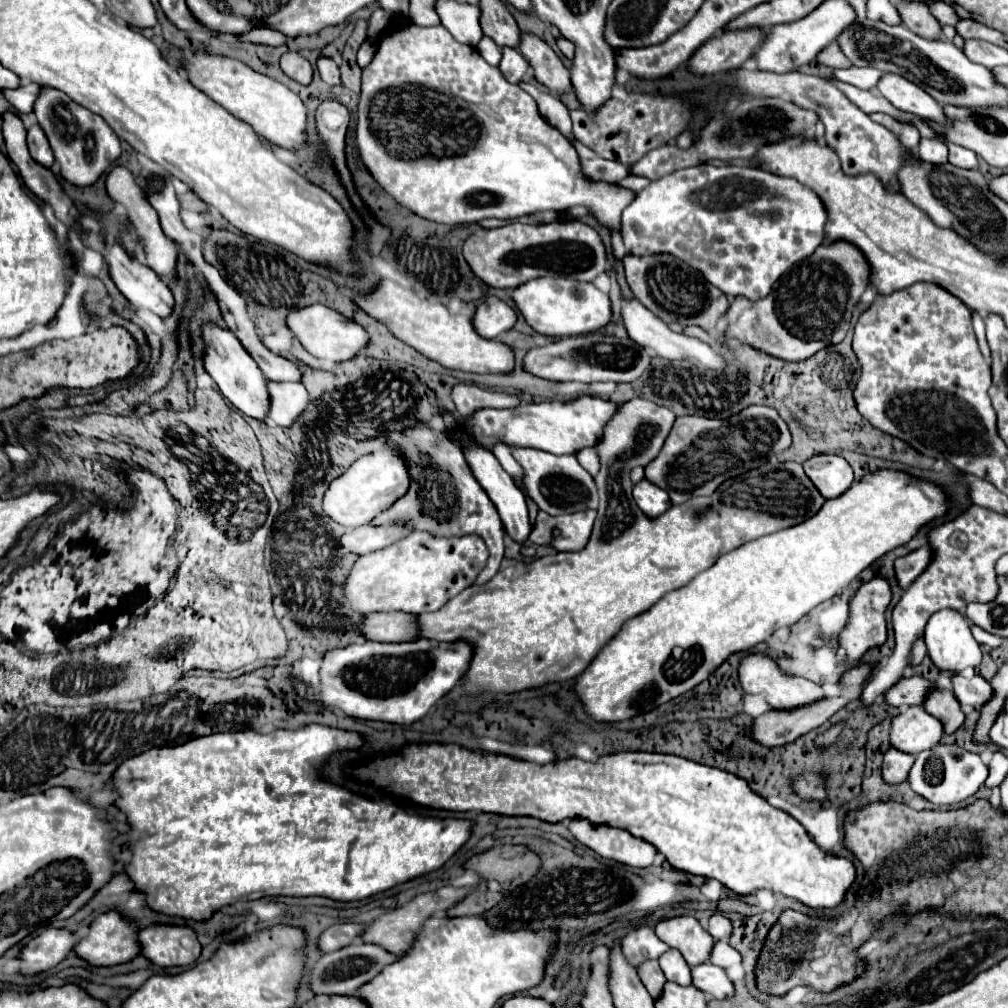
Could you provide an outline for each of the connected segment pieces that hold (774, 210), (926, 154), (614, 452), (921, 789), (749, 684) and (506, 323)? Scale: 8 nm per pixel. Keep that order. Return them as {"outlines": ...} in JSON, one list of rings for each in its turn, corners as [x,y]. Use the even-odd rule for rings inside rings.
{"outlines":[[[[699,164],[653,180],[645,190],[641,190],[623,210],[619,232],[627,254],[671,254],[699,270],[705,280],[721,288],[725,296],[761,300],[771,292],[783,272],[787,272],[795,262],[811,256],[811,252],[823,244],[825,222],[827,214],[819,196],[795,178],[775,176],[757,168]]],[[[921,138],[919,142],[919,158],[931,164],[945,164],[947,162],[947,148],[945,142],[933,138]]],[[[633,398],[625,402],[619,412],[609,420],[603,438],[597,442],[597,452],[601,458],[601,470],[595,476],[599,488],[599,510],[591,540],[581,552],[557,552],[529,564],[517,562],[505,570],[499,570],[483,586],[465,588],[441,610],[417,616],[417,638],[437,642],[467,640],[473,648],[471,666],[461,678],[465,694],[515,694],[521,690],[541,688],[553,682],[565,682],[575,678],[591,664],[593,656],[597,656],[597,652],[619,632],[625,620],[649,610],[667,592],[689,584],[699,572],[711,568],[719,556],[739,548],[749,540],[809,520],[825,504],[825,498],[807,478],[801,464],[767,462],[759,470],[745,472],[745,478],[739,476],[727,480],[711,496],[693,498],[685,504],[671,506],[669,512],[657,518],[645,516],[631,496],[633,484],[629,472],[635,466],[647,466],[659,454],[673,422],[675,414],[669,408],[643,398]],[[723,494],[735,494],[735,504],[727,504],[723,500]]],[[[937,744],[929,750],[929,754],[927,750],[923,750],[915,758],[907,780],[919,796],[927,798],[935,806],[953,806],[967,800],[979,790],[979,786],[983,786],[983,782],[987,780],[987,766],[977,754],[967,752],[955,744]]],[[[751,654],[747,658],[743,658],[741,666],[739,666],[739,682],[743,686],[743,690],[747,694],[759,694],[765,698],[765,702],[773,708],[773,710],[793,710],[793,708],[803,708],[809,704],[815,704],[819,700],[825,698],[825,692],[819,684],[805,680],[805,678],[795,678],[795,676],[787,676],[785,672],[779,670],[777,662],[771,660],[765,654]]],[[[487,298],[475,310],[473,328],[477,328],[479,336],[493,340],[499,334],[511,330],[515,320],[517,320],[517,312],[511,306],[507,306],[499,298]]]]}

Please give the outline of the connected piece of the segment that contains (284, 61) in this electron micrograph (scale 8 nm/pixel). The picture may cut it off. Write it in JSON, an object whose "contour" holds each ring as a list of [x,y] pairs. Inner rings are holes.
{"contour":[[[289,52],[281,58],[281,70],[299,84],[311,84],[313,80],[313,66],[297,52]]]}

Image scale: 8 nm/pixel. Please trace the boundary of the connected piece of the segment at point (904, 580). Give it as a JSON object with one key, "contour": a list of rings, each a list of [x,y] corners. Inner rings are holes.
{"contour":[[[923,546],[903,558],[895,560],[895,572],[897,572],[897,582],[899,586],[905,590],[907,586],[913,584],[913,580],[925,572],[925,568],[929,566],[929,562],[933,560],[933,548],[931,546]]]}

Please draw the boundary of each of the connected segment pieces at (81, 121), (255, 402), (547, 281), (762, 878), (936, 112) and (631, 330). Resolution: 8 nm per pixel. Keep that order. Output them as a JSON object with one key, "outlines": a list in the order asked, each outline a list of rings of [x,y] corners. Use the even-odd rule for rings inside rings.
{"outlines":[[[[55,88],[41,90],[35,102],[35,116],[37,124],[41,130],[45,130],[45,136],[51,144],[55,162],[59,164],[59,174],[75,186],[93,186],[103,174],[109,172],[109,168],[115,166],[117,158],[121,156],[119,138],[109,128],[109,124]]],[[[205,322],[201,326],[201,338],[205,342],[205,354],[203,354],[203,366],[207,374],[215,380],[221,394],[243,414],[265,420],[269,412],[269,394],[267,394],[267,380],[261,374],[257,362],[247,354],[247,350],[241,346],[237,336],[225,326],[215,322]]],[[[537,278],[517,286],[511,292],[515,310],[521,312],[525,322],[539,334],[545,336],[579,336],[599,332],[611,322],[609,296],[597,290],[589,282],[575,282],[567,278]]],[[[431,742],[407,744],[397,754],[377,756],[365,764],[357,764],[351,776],[361,784],[373,784],[391,796],[435,810],[475,810],[501,816],[533,816],[549,824],[581,818],[589,820],[593,826],[605,824],[611,828],[623,828],[653,844],[673,868],[719,880],[737,894],[767,888],[771,892],[797,898],[813,908],[833,908],[843,900],[845,892],[855,880],[851,860],[823,852],[795,818],[779,808],[773,808],[765,798],[755,794],[745,780],[681,756],[619,752],[601,756],[595,762],[565,758],[549,764],[535,764],[503,754],[469,750],[459,744]]],[[[883,74],[875,86],[883,98],[887,98],[895,108],[903,112],[911,112],[917,116],[925,116],[929,120],[935,120],[939,124],[947,124],[947,116],[943,114],[943,108],[939,102],[935,102],[925,90],[917,88],[913,82],[905,80],[897,74]]],[[[627,300],[627,304],[625,304],[623,310],[621,310],[621,320],[623,320],[623,326],[625,326],[629,338],[633,338],[641,348],[645,348],[647,352],[651,352],[651,354],[655,354],[655,356],[661,356],[661,358],[671,360],[671,362],[675,362],[675,360],[691,362],[691,364],[697,366],[697,368],[715,370],[715,372],[725,366],[723,358],[721,358],[719,354],[715,354],[715,350],[713,350],[709,344],[705,344],[705,342],[701,342],[701,340],[697,340],[697,338],[689,338],[689,336],[685,336],[685,334],[671,332],[663,320],[659,320],[653,312],[649,312],[649,310],[647,310],[643,304],[639,304],[637,300]]]]}

